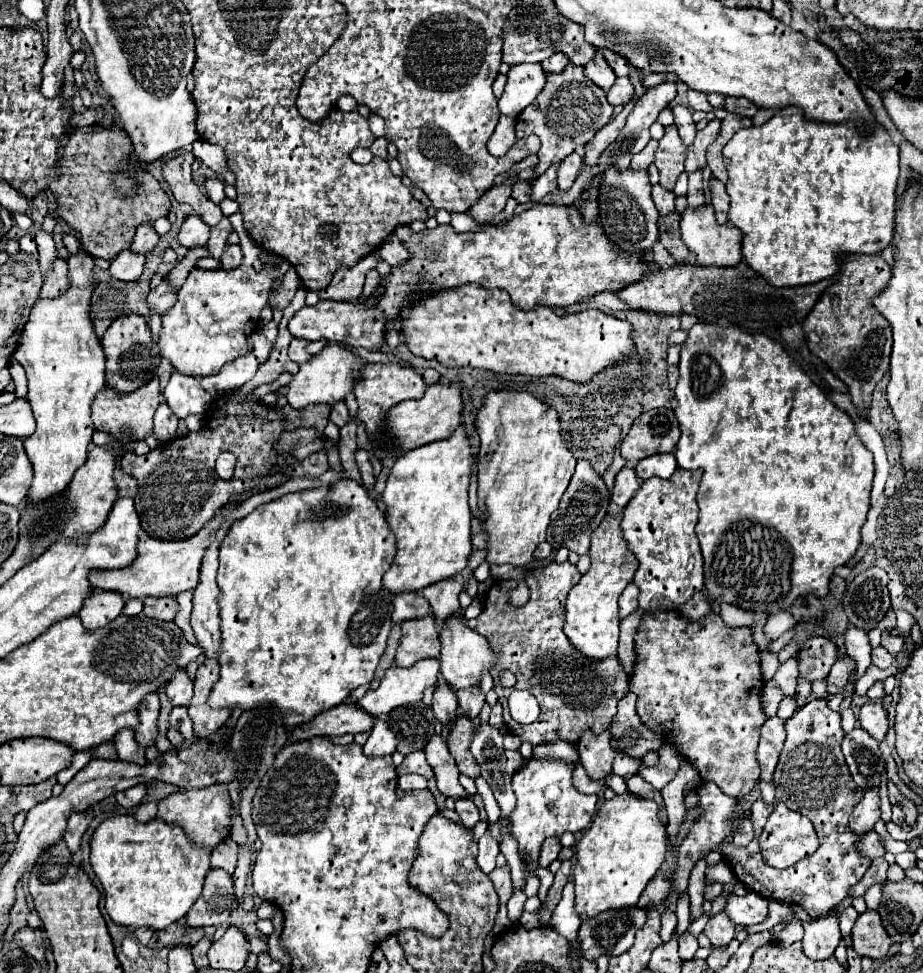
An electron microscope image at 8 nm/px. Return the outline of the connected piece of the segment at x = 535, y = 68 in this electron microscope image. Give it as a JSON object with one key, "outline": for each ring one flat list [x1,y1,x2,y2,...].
{"outline":[[513,65,507,73,507,85,499,97,499,111,509,117,519,113,535,101,545,85,545,71,541,65]]}

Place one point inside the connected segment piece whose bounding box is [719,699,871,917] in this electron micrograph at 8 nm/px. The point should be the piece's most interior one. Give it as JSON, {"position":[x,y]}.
{"position":[816,782]}

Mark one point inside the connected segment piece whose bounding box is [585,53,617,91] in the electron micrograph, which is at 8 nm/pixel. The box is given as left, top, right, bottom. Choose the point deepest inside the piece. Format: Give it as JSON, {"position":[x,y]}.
{"position":[598,71]}

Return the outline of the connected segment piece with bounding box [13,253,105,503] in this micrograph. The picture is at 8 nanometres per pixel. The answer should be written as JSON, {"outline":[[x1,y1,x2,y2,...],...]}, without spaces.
{"outline":[[75,253,69,255,69,281,71,289,55,299,43,299,37,301,35,307,31,309,31,317,21,333,15,359,25,367,27,371,27,381,29,381,29,393,27,399,31,403,37,429,31,437,23,439,25,451,29,461,33,463,33,483,27,493,29,503,41,503,47,501,49,497,63,493,67,489,67,483,71,481,71,475,87,461,87,445,91,443,93,437,93,421,91,421,91,403,95,395,105,389,105,355,99,339,95,337,95,331,89,321,89,299,93,285,97,283,93,275,93,259,87,253]]}

